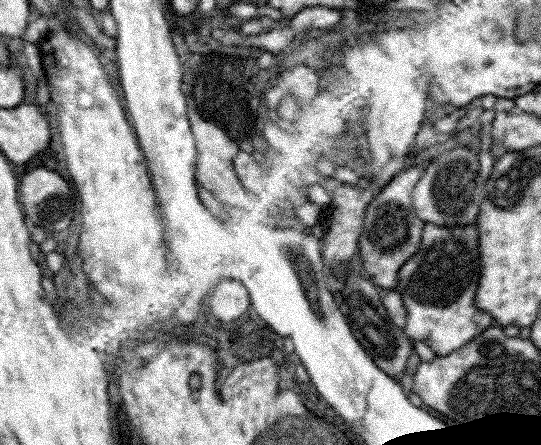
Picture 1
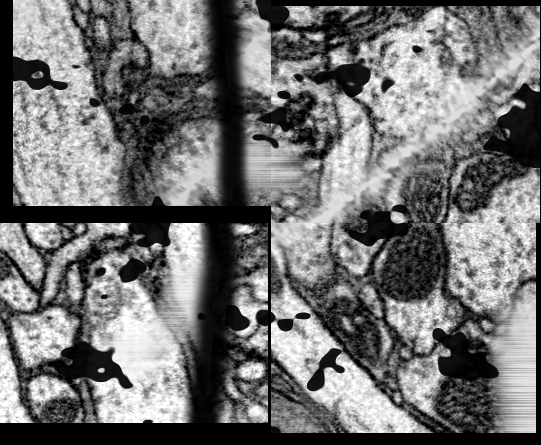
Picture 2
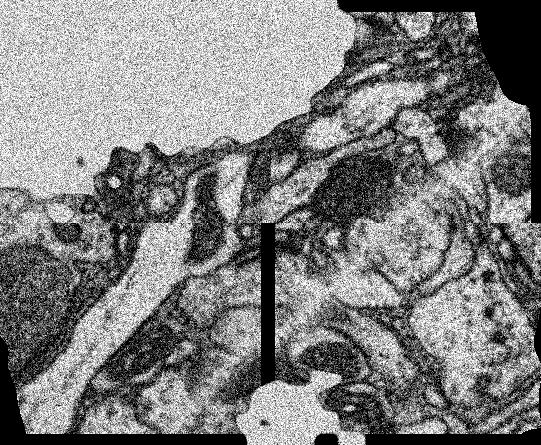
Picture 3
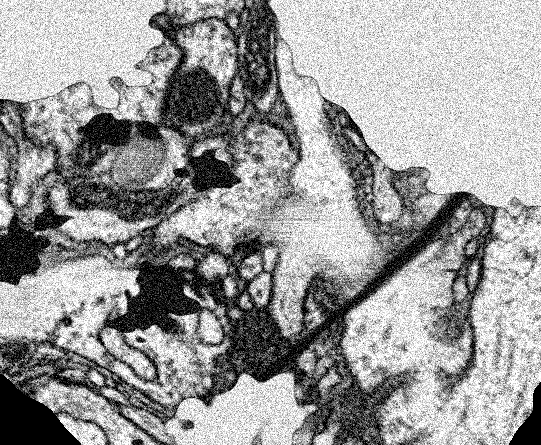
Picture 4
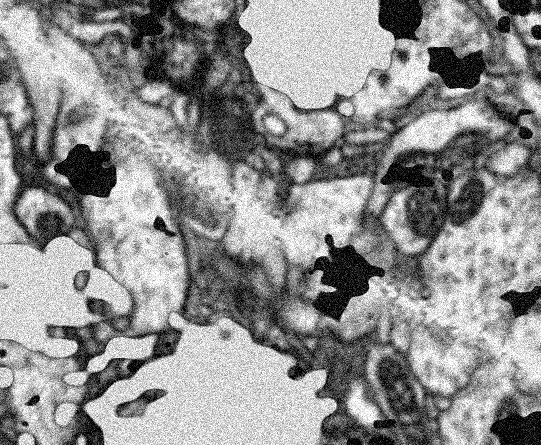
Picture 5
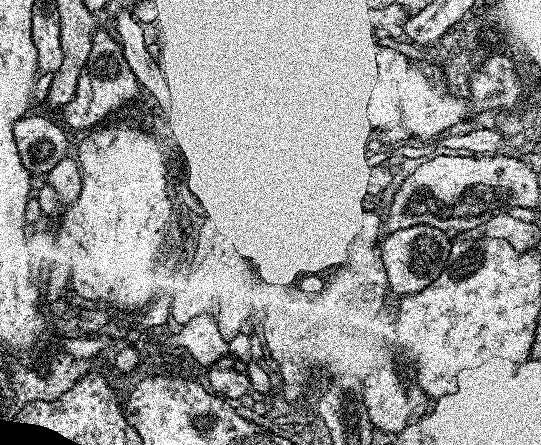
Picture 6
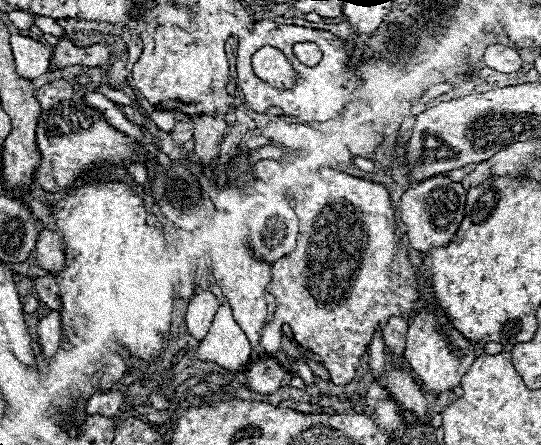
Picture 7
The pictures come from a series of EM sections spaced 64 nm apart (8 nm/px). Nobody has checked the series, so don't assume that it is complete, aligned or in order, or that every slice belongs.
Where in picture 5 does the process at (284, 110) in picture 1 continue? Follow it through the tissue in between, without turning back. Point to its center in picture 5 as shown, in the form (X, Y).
(274, 126)

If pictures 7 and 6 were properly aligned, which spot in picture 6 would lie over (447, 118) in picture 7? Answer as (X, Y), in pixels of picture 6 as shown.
(441, 172)

